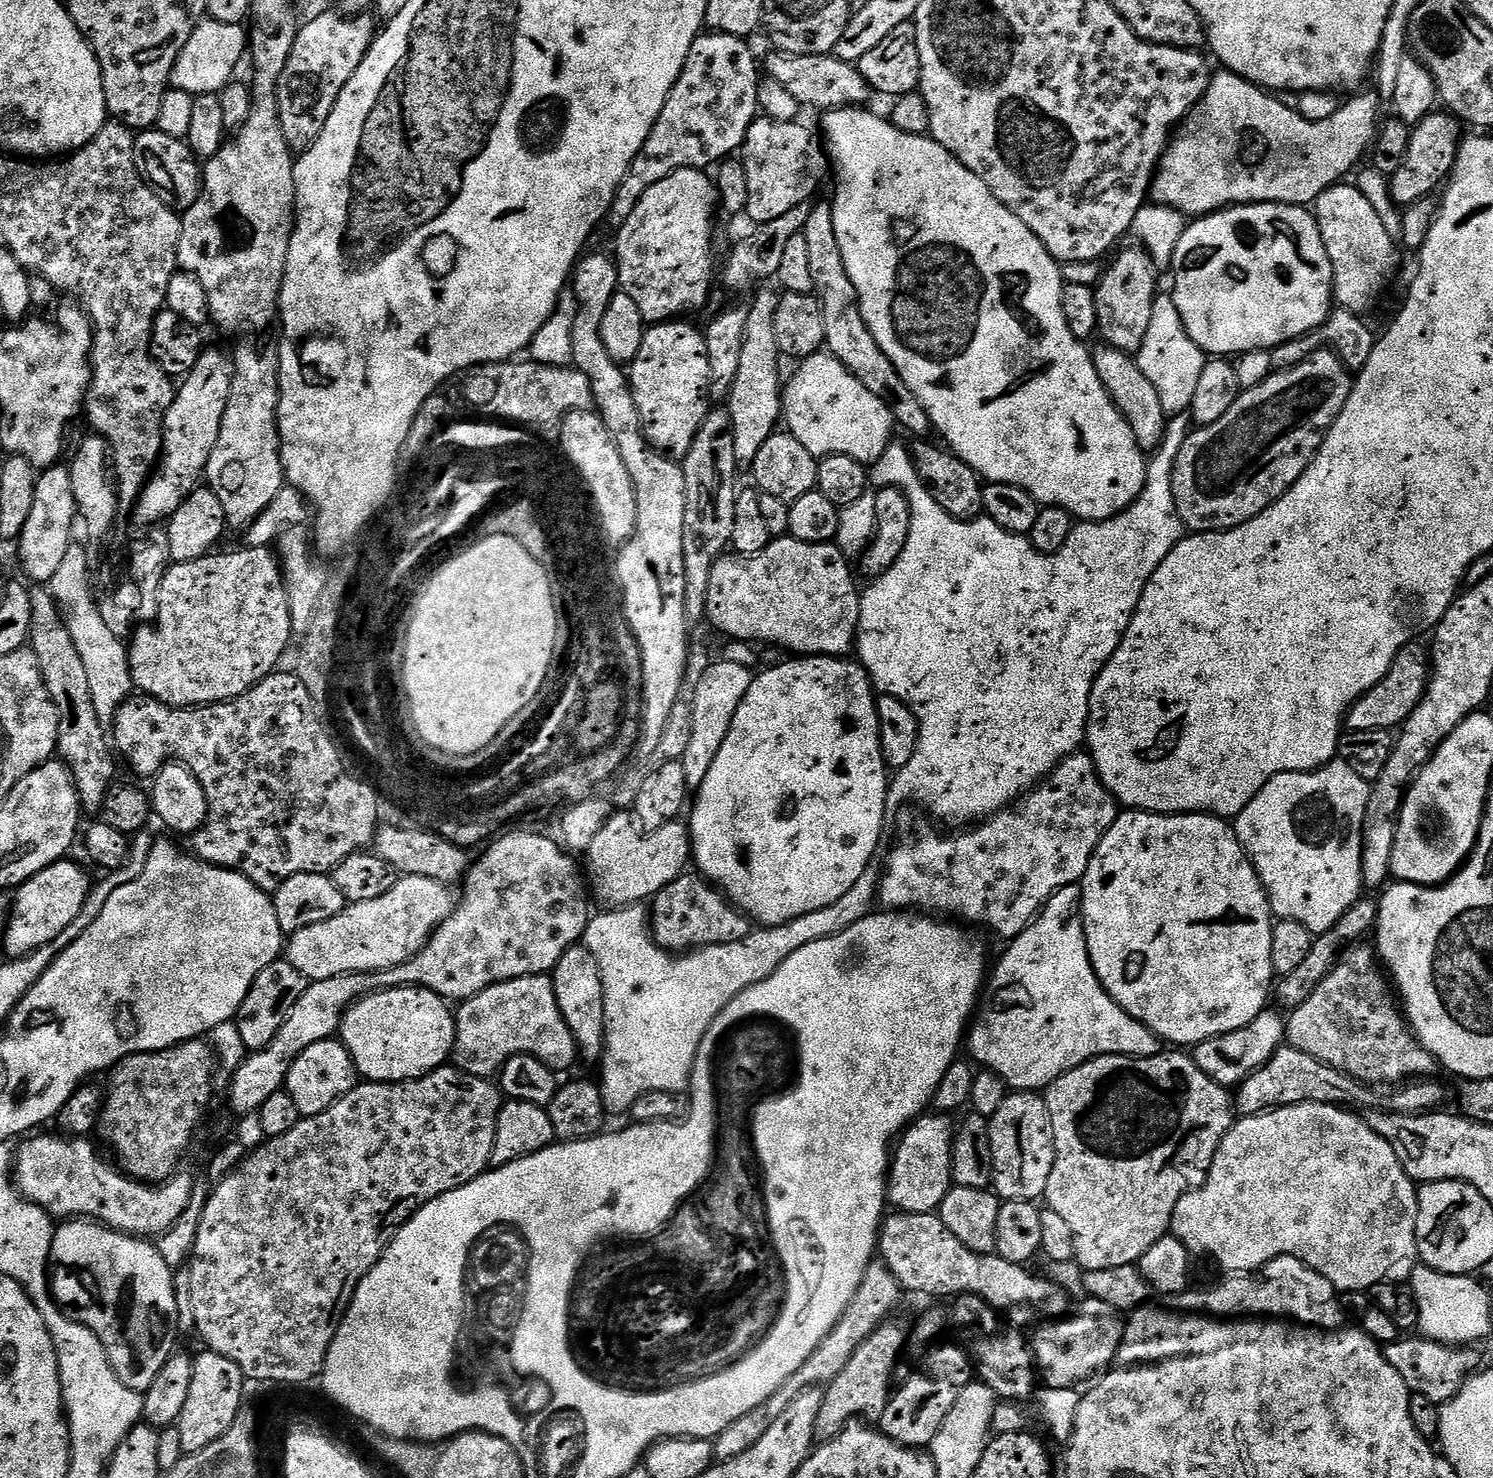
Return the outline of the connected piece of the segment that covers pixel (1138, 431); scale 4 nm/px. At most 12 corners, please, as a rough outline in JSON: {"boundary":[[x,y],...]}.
{"boundary":[[1100,346],[1098,378],[1134,430],[1154,453],[1166,417],[1158,390],[1135,355]]}

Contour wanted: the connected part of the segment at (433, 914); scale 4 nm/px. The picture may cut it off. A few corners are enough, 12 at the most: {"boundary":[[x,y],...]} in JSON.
{"boundary":[[434,878],[291,933],[309,982],[397,968],[456,908]]}

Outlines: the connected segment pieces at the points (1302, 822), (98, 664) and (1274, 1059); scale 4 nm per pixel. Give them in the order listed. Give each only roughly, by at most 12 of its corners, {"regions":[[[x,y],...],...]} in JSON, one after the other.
{"regions":[[[1272,776],[1234,817],[1275,917],[1361,899],[1369,781]],[[74,540],[48,589],[108,722],[133,693],[127,645],[90,592]],[[1281,1046],[1234,1092],[1241,1117],[1299,1104],[1372,1110],[1369,1085]]]}

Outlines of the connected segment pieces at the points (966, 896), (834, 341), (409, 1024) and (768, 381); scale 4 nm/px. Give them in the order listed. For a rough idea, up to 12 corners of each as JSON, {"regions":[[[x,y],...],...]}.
{"regions":[[[1081,750],[979,826],[910,829],[879,907],[1004,942],[1117,815]],[[831,203],[806,238],[824,342],[893,421],[927,437],[922,402],[882,354],[846,274]],[[384,988],[338,1038],[365,1081],[452,1060],[456,1017],[429,988]],[[780,296],[751,297],[726,397],[737,465],[782,420]]]}

